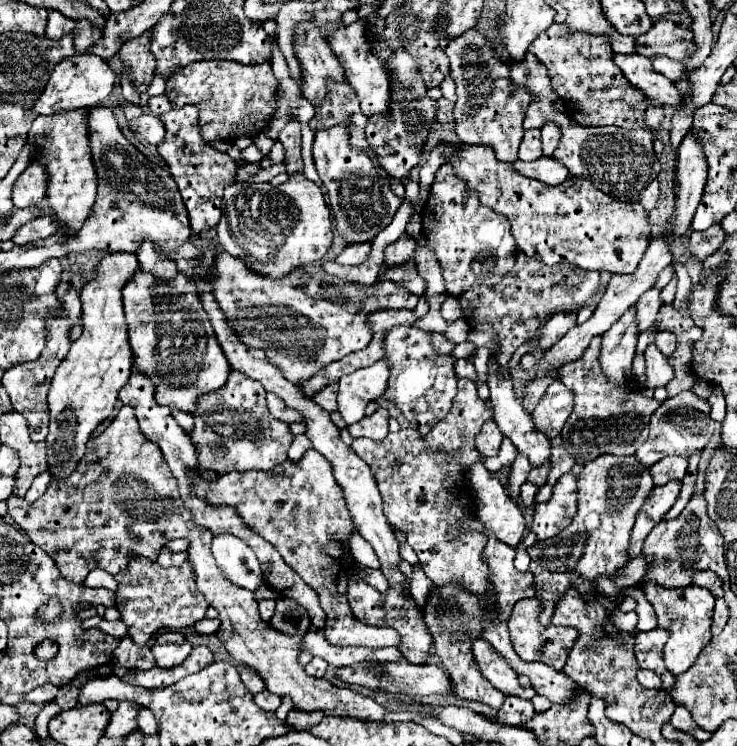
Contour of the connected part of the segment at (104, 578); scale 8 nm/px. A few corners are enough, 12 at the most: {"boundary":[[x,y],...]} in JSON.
{"boundary":[[93,570],[83,584],[89,588],[117,588],[105,570]]}

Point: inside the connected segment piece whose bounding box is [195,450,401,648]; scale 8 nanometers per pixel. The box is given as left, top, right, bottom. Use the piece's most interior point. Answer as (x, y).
(299, 508)

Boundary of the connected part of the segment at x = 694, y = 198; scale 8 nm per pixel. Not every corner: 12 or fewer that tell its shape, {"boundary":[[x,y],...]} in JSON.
{"boundary":[[695,134],[679,146],[673,238],[685,236],[707,182]]}

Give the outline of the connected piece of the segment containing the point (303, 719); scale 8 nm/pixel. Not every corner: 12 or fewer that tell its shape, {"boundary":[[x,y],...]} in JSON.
{"boundary":[[303,710],[287,714],[289,724],[297,730],[309,730],[321,722],[323,714],[303,714]]}

